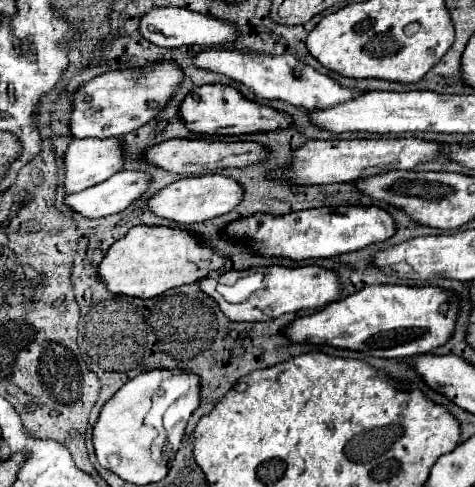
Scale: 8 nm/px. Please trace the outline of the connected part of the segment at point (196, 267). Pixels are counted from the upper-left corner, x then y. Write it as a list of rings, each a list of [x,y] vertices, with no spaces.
[[[135,226],[107,250],[97,268],[97,276],[111,294],[149,300],[169,288],[193,284],[221,266],[223,256],[199,244],[199,240],[187,230],[169,226]]]

